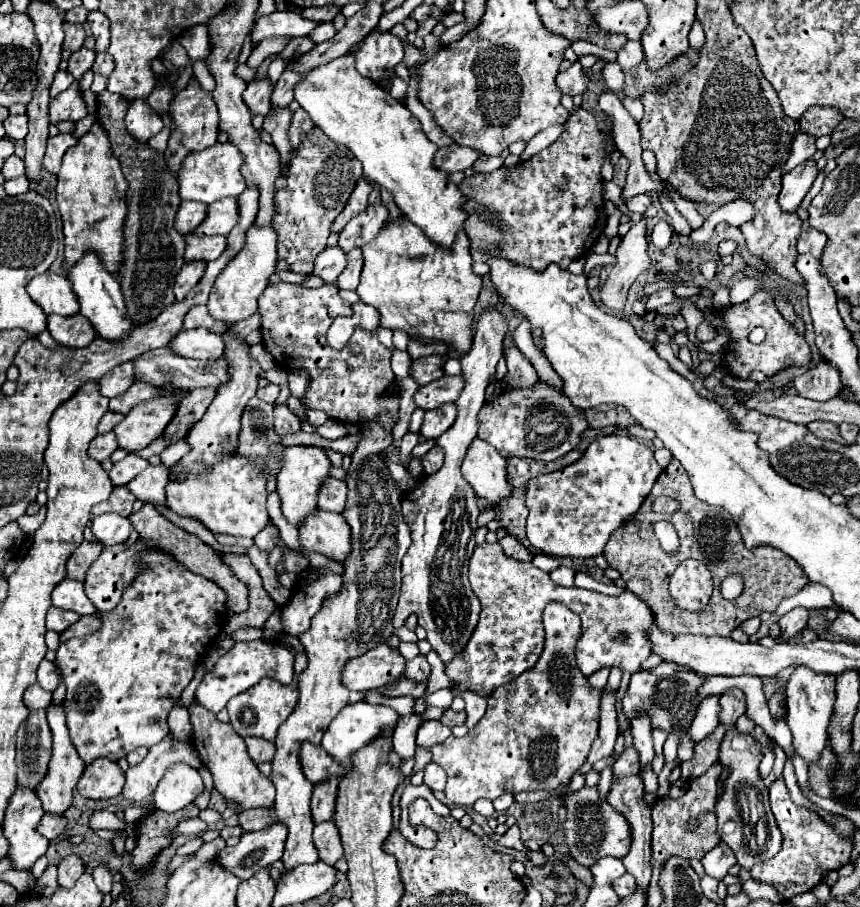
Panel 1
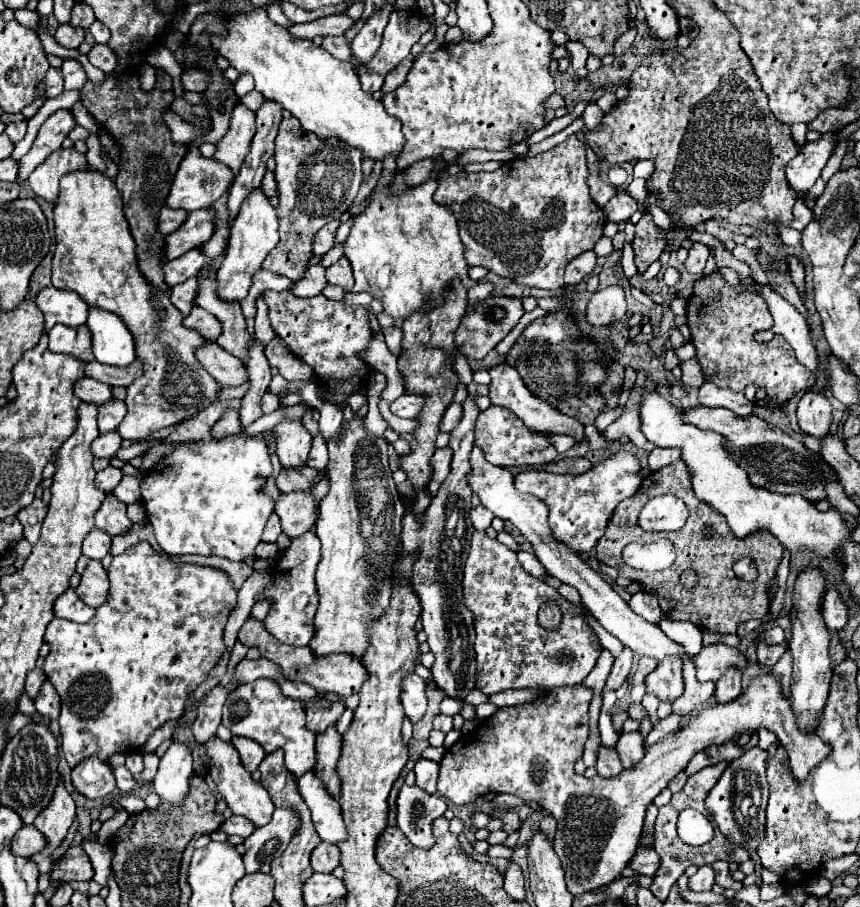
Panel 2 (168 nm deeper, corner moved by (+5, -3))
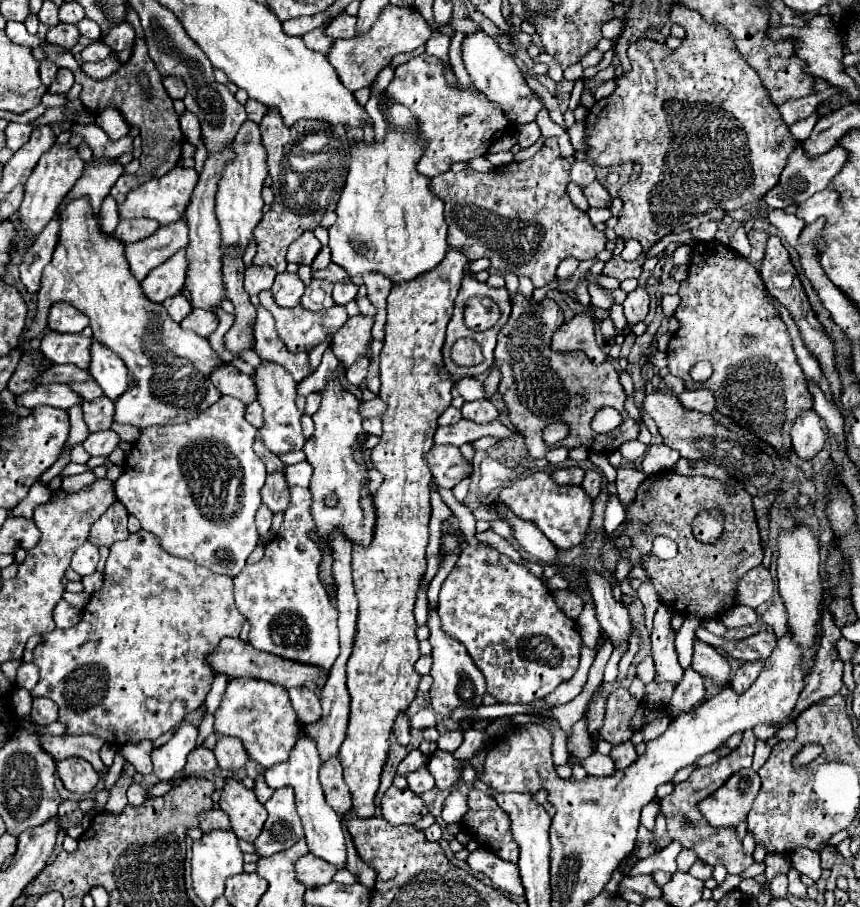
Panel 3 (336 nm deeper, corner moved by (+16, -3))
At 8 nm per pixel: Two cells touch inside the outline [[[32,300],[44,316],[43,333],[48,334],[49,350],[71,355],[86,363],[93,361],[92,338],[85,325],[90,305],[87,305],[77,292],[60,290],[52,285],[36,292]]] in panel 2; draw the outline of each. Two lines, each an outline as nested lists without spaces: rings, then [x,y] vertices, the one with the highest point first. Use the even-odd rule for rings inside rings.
[[[49,285],[36,292],[32,300],[44,316],[43,333],[55,324],[64,324],[71,328],[85,325],[90,305],[77,292],[60,290]]]
[[[55,324],[46,334],[51,352],[71,355],[86,363],[93,361],[92,338],[86,325],[71,328],[64,324]]]

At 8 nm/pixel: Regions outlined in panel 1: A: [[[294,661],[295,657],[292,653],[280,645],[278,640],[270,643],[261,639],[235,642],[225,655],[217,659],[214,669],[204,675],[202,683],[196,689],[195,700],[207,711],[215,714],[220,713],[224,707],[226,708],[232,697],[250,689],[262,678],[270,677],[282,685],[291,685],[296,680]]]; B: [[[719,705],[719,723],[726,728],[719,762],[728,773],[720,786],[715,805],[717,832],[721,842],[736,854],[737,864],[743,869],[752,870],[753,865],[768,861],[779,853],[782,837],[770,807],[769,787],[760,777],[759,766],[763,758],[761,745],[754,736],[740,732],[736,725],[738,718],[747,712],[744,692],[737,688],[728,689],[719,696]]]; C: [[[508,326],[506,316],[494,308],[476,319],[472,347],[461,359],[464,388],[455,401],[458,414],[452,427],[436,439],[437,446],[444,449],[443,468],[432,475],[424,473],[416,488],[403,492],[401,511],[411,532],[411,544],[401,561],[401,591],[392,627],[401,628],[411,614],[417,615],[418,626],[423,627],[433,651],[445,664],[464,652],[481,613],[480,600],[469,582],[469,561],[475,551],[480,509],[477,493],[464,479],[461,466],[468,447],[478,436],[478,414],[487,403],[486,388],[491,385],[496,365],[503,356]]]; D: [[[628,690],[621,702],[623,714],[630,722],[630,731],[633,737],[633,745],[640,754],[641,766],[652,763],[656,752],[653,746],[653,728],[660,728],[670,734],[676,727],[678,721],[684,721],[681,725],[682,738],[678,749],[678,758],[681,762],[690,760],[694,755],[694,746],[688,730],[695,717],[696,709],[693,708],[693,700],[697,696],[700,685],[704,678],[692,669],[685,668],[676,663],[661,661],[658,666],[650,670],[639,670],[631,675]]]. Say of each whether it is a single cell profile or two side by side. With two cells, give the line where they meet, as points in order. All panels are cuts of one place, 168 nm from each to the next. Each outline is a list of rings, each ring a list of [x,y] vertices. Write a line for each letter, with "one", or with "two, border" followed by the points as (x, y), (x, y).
A: one
B: one
C: one
D: two, border (629, 720), (637, 713), (645, 712), (649, 716), (650, 724), (653, 727)

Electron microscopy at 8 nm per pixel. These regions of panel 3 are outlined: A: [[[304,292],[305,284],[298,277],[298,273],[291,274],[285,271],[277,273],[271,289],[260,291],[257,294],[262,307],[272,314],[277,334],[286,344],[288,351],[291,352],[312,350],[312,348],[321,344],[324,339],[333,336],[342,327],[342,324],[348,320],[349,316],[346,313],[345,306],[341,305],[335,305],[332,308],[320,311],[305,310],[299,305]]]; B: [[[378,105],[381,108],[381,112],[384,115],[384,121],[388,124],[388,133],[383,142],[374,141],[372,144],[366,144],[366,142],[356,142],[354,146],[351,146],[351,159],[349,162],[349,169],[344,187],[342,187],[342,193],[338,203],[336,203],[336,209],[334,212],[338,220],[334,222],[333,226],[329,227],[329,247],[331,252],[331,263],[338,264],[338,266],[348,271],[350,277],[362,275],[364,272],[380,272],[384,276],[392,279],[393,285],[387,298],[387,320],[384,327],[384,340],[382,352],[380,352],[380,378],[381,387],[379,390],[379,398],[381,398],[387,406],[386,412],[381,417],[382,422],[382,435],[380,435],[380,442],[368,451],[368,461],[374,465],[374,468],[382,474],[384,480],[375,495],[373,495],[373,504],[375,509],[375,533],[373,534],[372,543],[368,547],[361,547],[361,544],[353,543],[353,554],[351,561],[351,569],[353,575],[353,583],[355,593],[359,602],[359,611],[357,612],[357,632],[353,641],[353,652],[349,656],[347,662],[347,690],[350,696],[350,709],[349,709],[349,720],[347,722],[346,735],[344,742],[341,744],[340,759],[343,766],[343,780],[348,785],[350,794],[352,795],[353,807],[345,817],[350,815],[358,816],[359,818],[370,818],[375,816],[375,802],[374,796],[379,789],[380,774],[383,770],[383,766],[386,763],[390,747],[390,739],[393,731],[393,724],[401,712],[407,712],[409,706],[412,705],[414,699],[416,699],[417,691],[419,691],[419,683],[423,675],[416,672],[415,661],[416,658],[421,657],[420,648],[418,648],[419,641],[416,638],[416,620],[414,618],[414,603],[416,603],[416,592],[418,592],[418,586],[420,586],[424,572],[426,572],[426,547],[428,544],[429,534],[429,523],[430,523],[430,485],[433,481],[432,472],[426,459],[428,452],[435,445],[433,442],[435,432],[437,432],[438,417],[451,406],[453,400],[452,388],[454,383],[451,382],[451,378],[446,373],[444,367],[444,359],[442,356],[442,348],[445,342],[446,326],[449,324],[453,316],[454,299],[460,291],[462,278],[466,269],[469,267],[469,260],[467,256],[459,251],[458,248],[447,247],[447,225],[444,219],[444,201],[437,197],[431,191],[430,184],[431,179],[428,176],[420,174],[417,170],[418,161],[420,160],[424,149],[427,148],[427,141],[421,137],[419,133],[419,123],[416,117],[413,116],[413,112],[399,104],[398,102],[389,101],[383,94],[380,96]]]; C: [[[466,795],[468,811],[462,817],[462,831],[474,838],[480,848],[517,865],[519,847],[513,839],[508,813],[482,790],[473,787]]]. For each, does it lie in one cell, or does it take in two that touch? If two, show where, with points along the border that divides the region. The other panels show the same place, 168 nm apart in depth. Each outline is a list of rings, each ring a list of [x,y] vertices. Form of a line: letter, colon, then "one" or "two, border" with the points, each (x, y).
A: two, border (271, 289), (271, 296), (278, 305), (282, 307), (298, 305)
B: two, border (447, 247), (443, 258), (433, 268), (420, 273), (415, 278), (393, 283)
C: one

